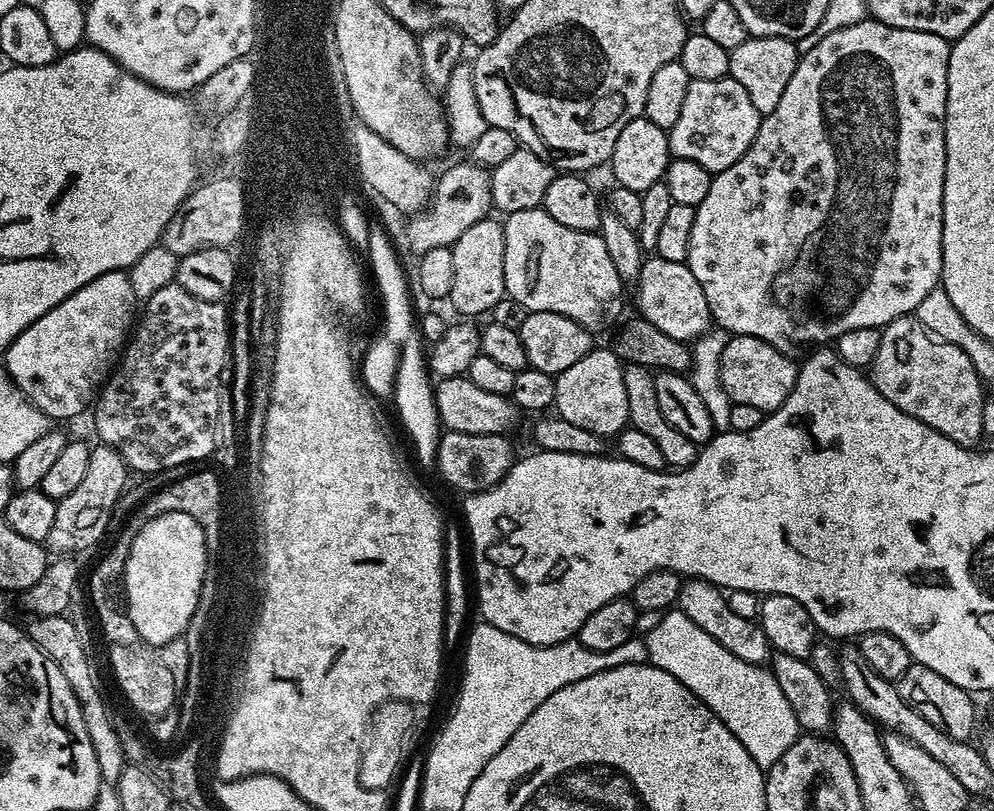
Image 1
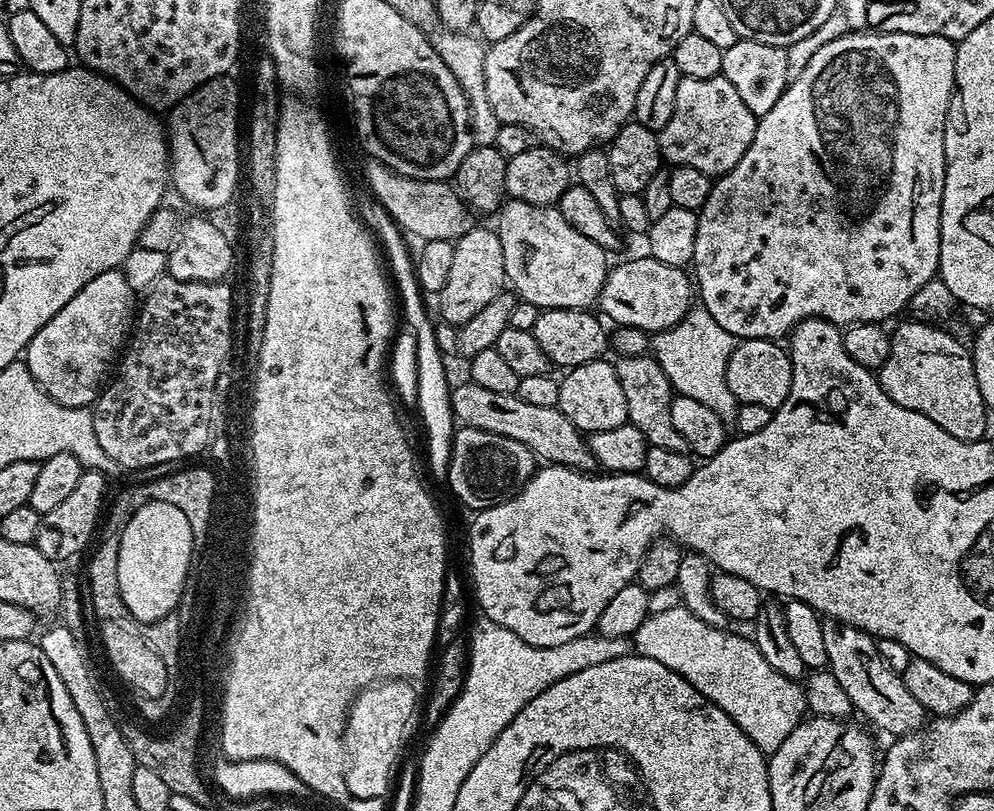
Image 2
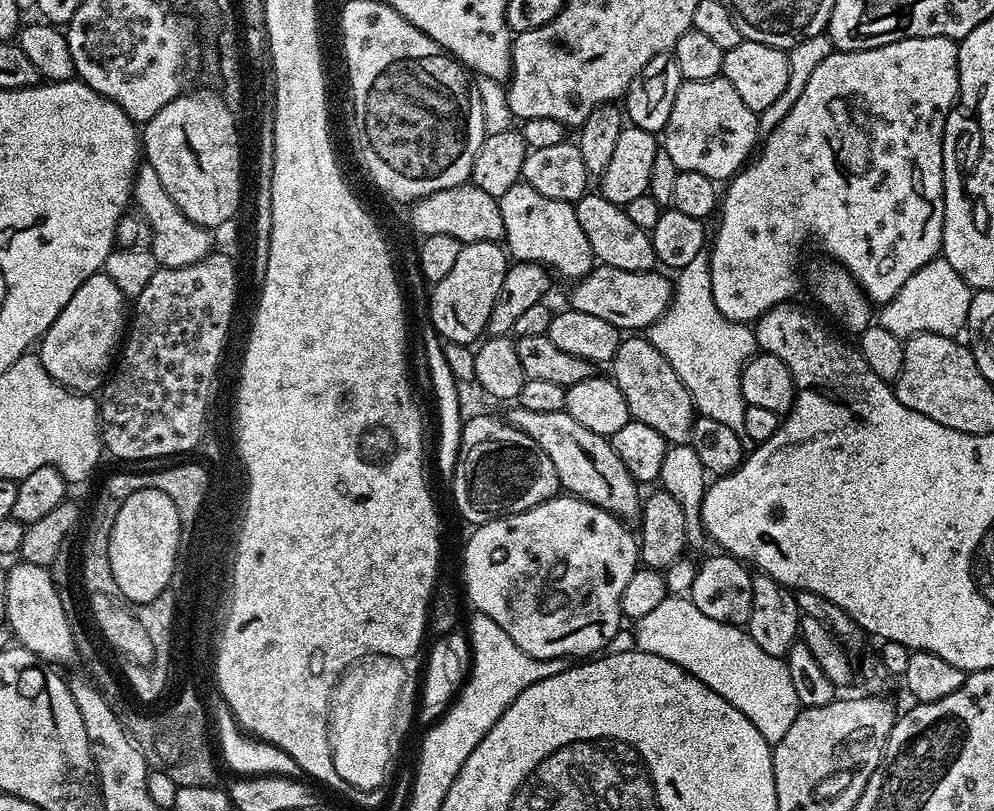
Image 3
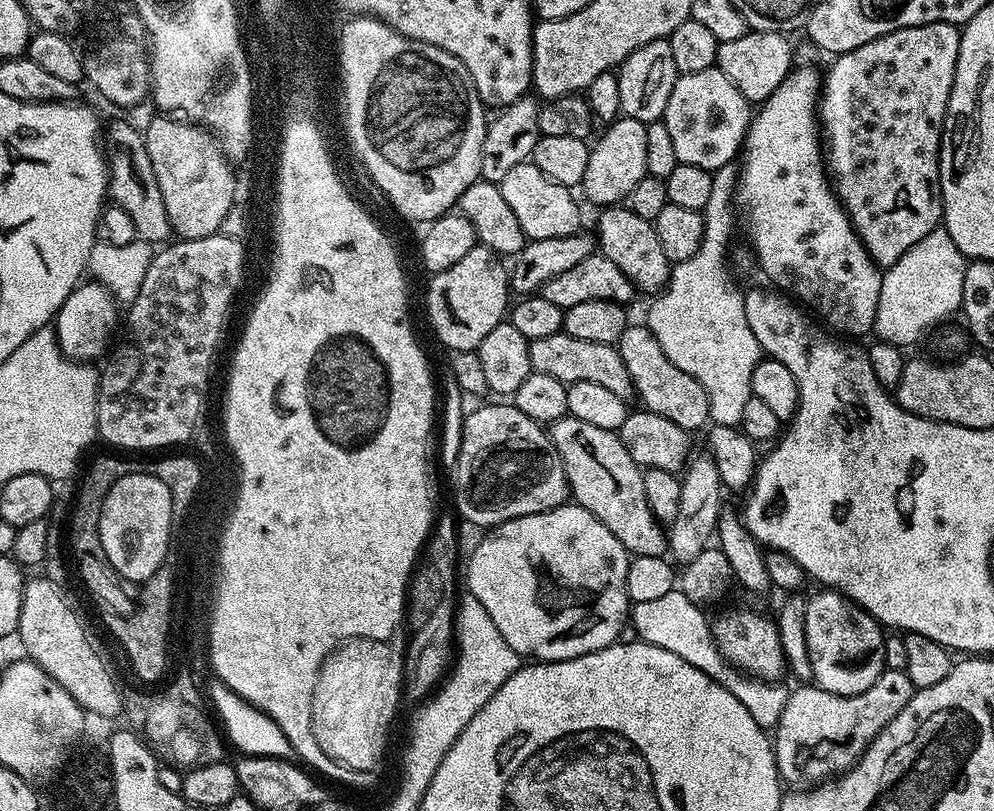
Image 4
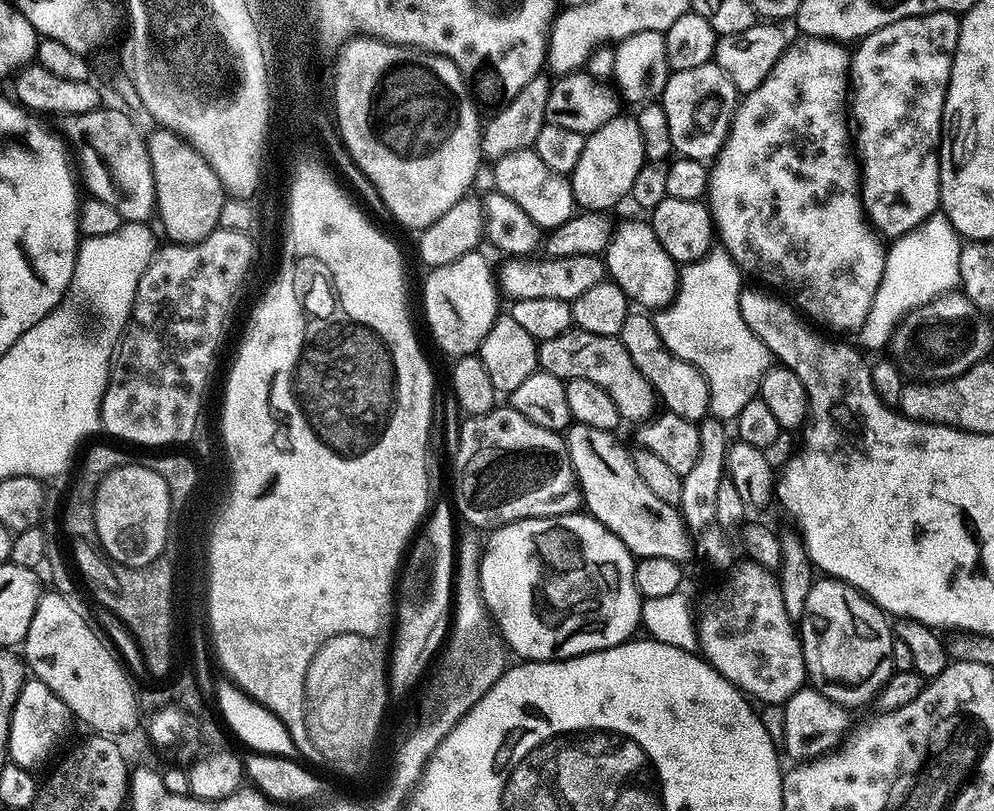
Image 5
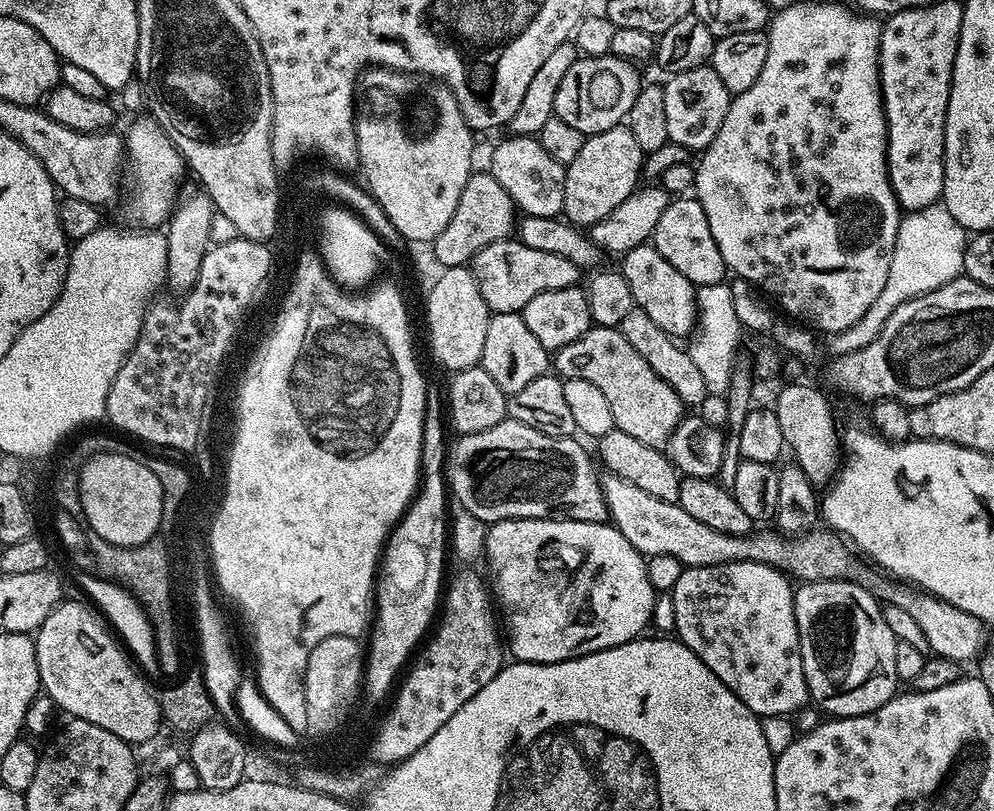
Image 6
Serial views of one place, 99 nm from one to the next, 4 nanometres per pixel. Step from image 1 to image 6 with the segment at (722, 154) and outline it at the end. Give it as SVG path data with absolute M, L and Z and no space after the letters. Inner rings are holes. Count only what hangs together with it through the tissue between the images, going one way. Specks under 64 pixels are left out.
M701 66L694 70L678 72L667 77L664 84L666 94L666 134L671 143L689 150L707 148L722 122L726 118L726 110L730 103L730 93L722 80L710 66Z

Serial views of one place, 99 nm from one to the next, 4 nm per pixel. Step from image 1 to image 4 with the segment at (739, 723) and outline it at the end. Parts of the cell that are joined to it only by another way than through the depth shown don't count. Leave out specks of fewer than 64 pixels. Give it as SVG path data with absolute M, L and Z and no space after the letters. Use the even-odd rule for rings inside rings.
M673 590L670 594L662 594L662 598L632 604L630 610L630 623L639 639L646 644L662 646L662 650L670 650L670 654L678 654L678 658L686 658L686 662L698 666L702 674L726 686L726 690L730 690L730 694L738 698L740 706L750 712L750 718L754 718L754 722L758 722L760 728L775 729L788 701L789 689L783 688L783 683L762 680L759 676L750 676L747 672L735 668L718 650L712 637L709 617L704 617L705 609L701 605L689 600L683 592Z

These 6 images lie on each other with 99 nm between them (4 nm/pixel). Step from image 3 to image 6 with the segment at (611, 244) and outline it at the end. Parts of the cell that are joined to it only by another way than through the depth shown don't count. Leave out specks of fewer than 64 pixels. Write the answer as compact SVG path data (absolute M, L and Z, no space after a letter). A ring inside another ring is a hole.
M651 243L631 248L629 252L623 253L622 260L622 271L632 291L635 307L650 314L650 319L662 326L668 336L691 337L698 324L698 292L694 285L685 276L678 274Z

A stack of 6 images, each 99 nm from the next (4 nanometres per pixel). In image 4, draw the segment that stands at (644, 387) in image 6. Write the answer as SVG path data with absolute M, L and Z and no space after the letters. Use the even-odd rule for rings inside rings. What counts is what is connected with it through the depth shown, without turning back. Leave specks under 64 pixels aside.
M563 330L550 334L550 338L538 338L529 343L530 362L533 372L550 374L564 384L573 384L575 380L594 382L597 386L606 386L606 390L625 398L633 395L632 379L626 374L626 362L615 344L606 342L586 342L583 338L574 338Z

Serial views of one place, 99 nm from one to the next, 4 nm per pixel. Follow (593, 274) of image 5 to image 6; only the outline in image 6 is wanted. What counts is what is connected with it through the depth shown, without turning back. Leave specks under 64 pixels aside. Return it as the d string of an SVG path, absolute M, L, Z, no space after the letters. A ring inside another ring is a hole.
M516 238L490 242L481 248L470 261L470 272L493 313L523 313L530 298L550 290L573 287L582 276L582 269L574 262L546 250L534 250Z

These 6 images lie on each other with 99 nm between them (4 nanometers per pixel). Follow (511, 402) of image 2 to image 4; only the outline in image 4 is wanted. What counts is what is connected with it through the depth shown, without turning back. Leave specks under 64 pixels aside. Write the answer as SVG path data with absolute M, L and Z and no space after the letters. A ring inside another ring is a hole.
M570 415L553 422L550 435L566 470L571 499L603 522L632 556L664 556L666 532L648 504L644 472L630 458L619 435Z

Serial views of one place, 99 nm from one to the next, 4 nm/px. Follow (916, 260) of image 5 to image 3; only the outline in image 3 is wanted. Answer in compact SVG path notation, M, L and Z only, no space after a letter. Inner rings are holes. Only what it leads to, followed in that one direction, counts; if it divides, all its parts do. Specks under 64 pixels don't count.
M937 258L926 262L920 270L906 278L906 284L895 297L883 305L878 312L878 323L890 333L901 338L917 336L923 332L959 337L965 331L973 289L950 266L950 262Z

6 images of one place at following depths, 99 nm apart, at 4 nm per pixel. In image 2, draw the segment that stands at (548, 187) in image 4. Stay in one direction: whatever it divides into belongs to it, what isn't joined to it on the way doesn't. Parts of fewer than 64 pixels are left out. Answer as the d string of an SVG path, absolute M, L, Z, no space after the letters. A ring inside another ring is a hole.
M508 198L503 201L499 216L504 274L520 300L530 302L541 310L588 310L599 301L604 280L608 277L610 260L604 257L607 256L605 249L590 242L586 234L574 230L574 226L562 218L559 207Z

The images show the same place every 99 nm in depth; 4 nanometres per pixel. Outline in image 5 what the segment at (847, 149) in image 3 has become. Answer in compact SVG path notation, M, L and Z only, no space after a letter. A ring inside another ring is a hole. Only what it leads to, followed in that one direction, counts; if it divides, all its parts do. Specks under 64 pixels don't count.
M935 12L925 16L911 16L902 18L898 22L890 22L890 26L882 26L874 30L869 36L863 37L855 45L850 69L850 84L854 89L854 101L852 108L854 120L860 123L858 128L858 156L862 161L862 196L868 205L869 211L878 216L879 229L890 238L903 236L911 228L917 228L924 220L937 215L940 208L940 137L944 127L944 99L948 93L950 82L950 70L952 69L952 56L956 52L956 43L960 33L961 17L955 12Z

